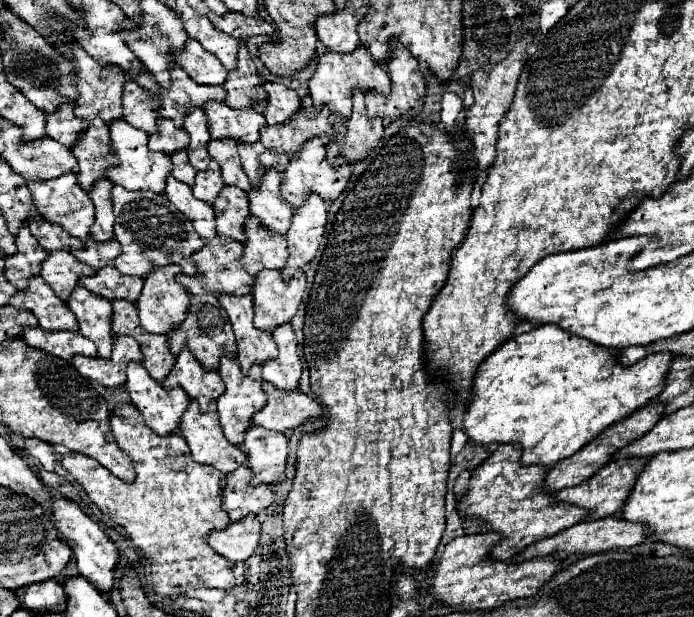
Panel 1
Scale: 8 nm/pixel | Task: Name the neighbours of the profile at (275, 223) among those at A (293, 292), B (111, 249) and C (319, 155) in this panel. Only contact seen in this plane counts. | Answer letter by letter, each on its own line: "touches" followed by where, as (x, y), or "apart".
A: apart
B: apart
C: touches (280, 192)

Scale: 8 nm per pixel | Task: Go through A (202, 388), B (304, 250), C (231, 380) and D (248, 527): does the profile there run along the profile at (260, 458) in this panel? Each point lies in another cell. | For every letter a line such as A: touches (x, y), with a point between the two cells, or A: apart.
A: apart
B: apart
C: touches (244, 432)
D: apart

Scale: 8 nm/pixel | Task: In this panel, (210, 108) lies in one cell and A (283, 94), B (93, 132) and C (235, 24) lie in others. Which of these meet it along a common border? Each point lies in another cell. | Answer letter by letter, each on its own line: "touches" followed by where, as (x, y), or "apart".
A: touches (262, 113)
B: apart
C: apart

